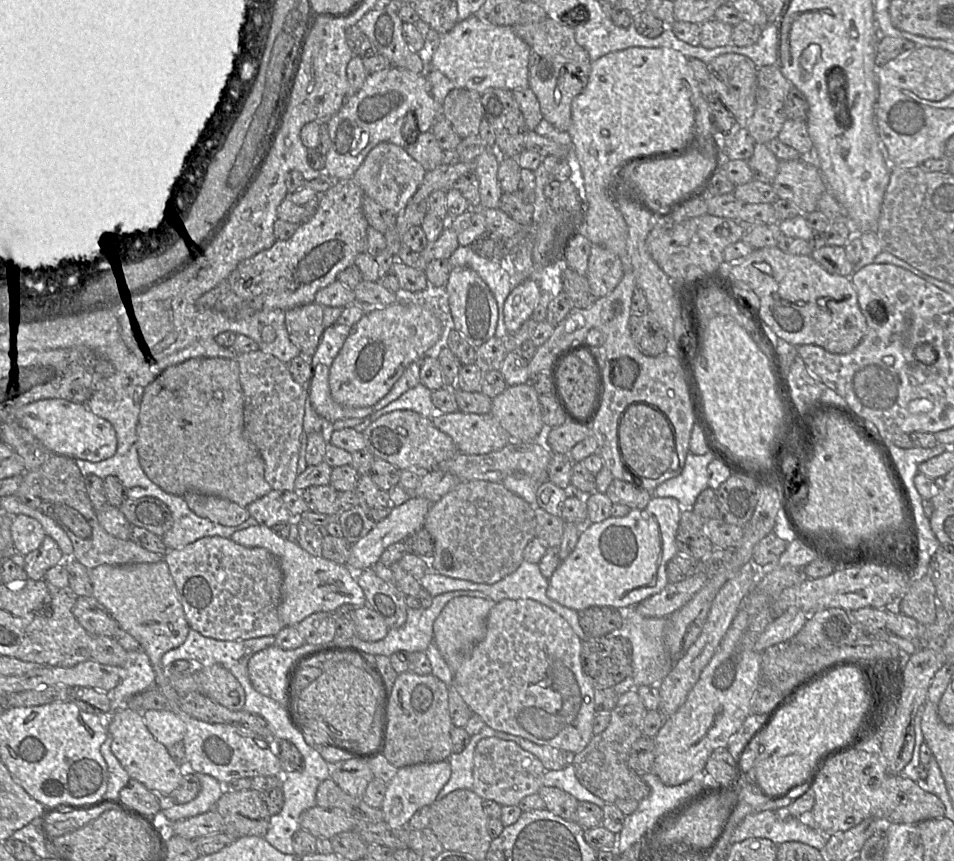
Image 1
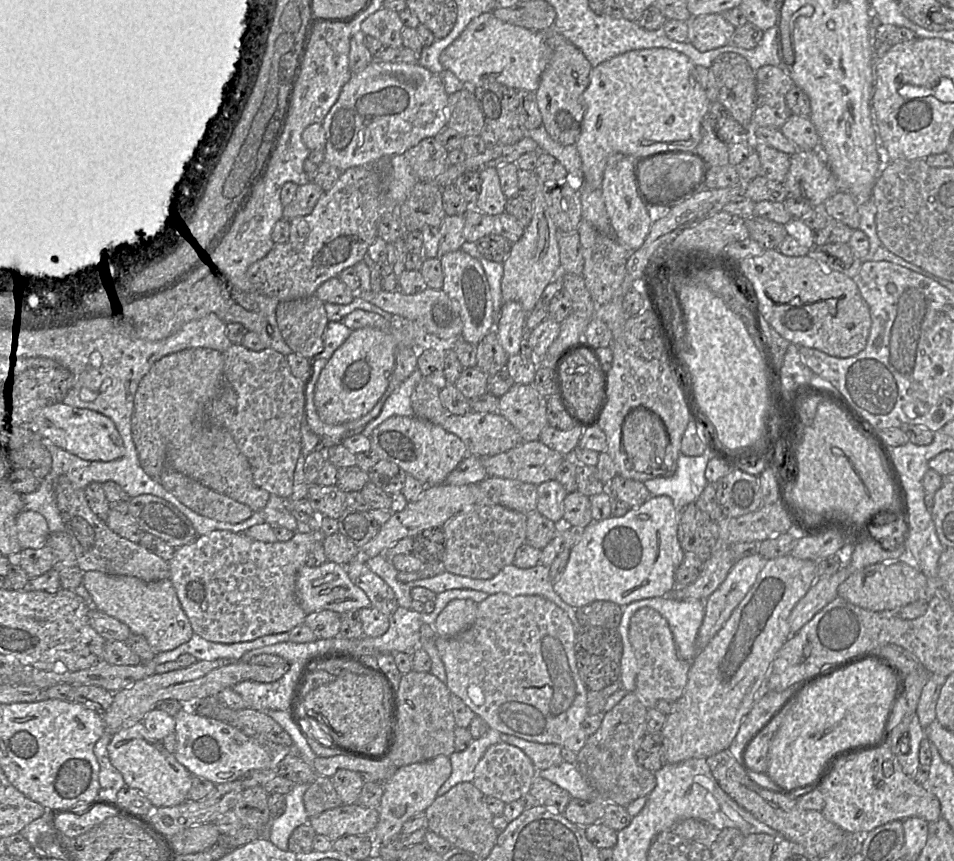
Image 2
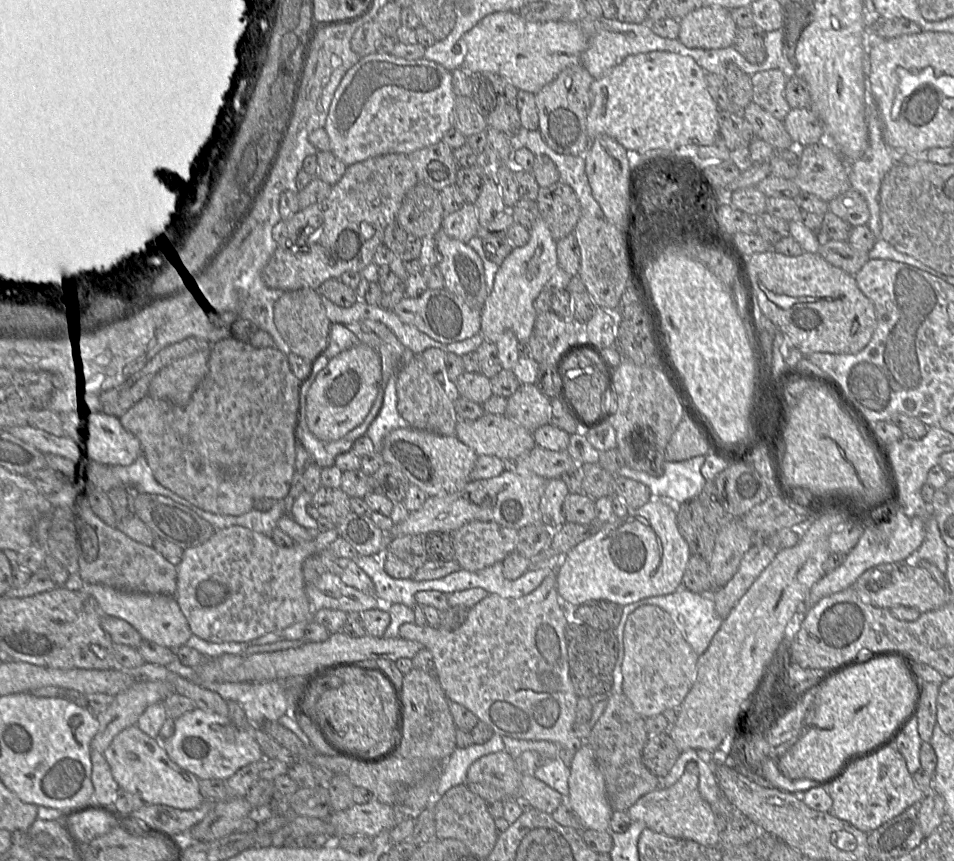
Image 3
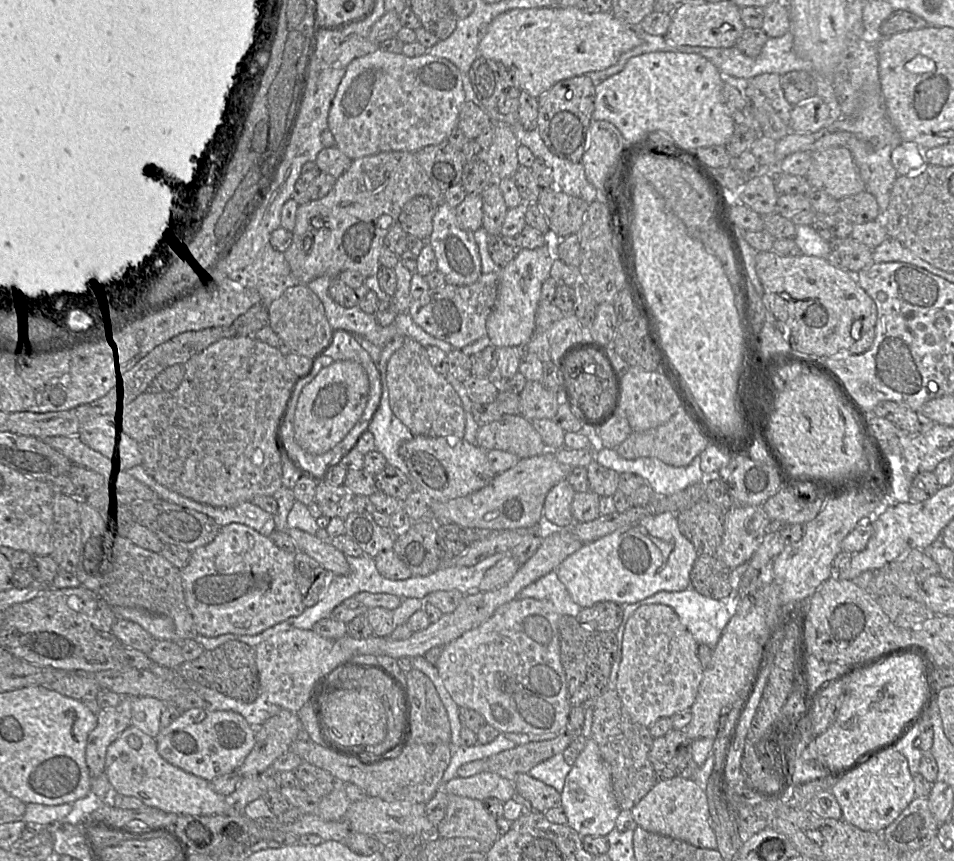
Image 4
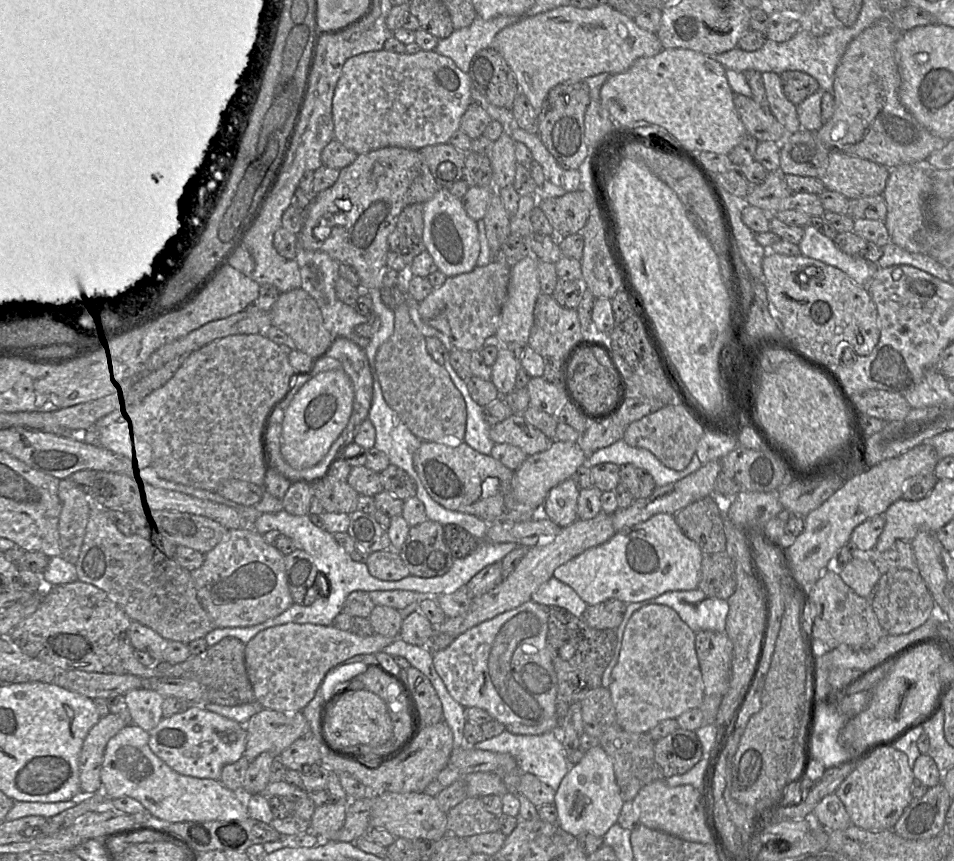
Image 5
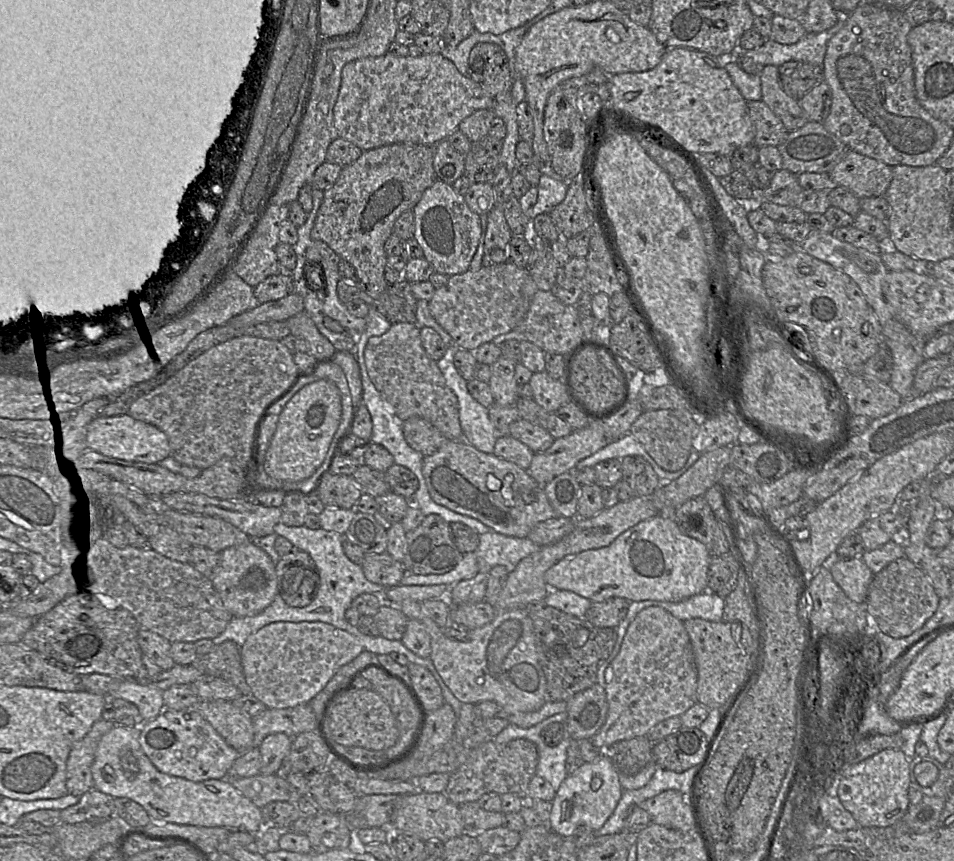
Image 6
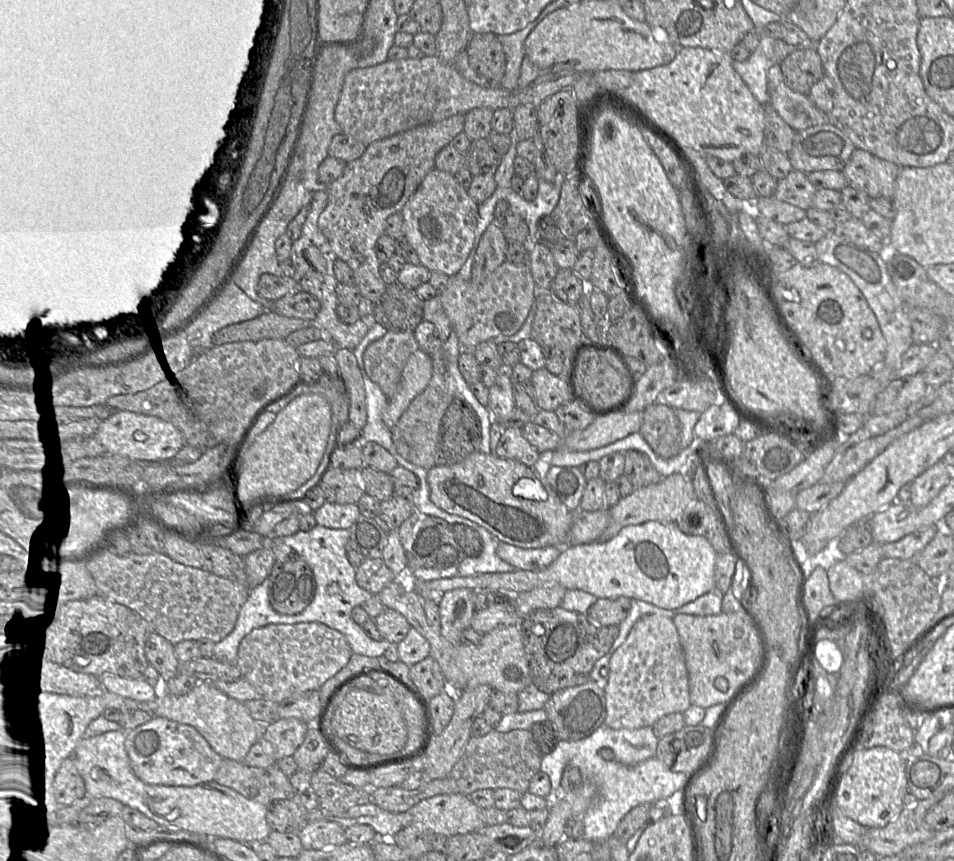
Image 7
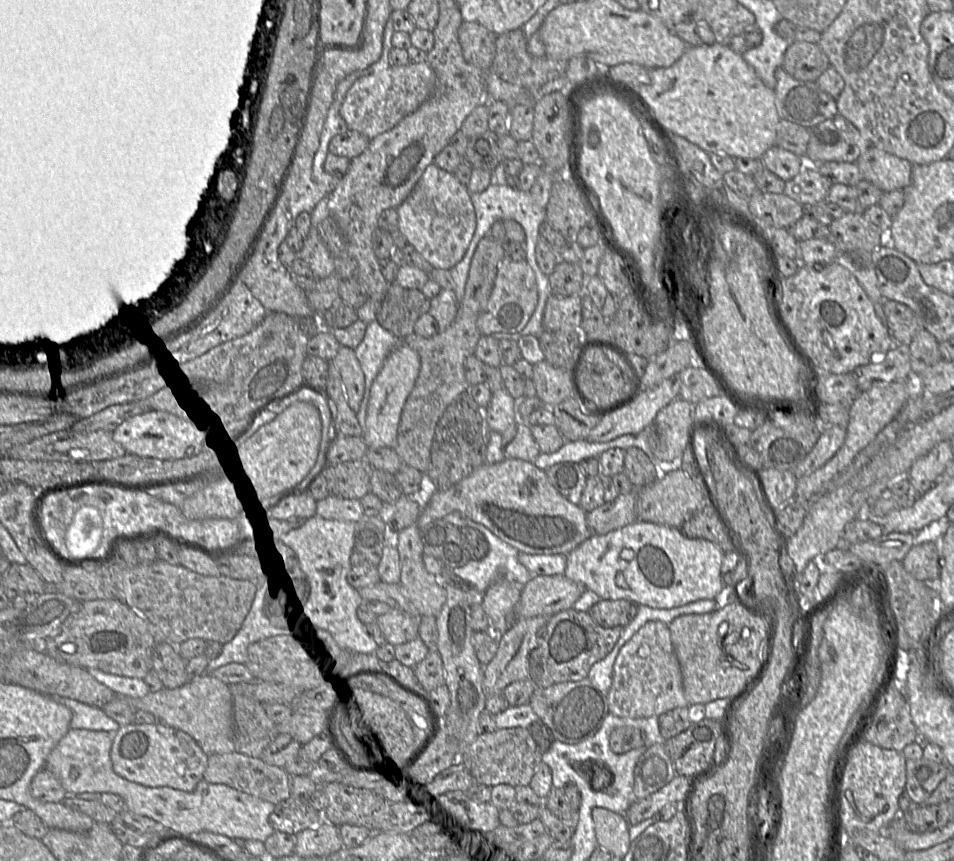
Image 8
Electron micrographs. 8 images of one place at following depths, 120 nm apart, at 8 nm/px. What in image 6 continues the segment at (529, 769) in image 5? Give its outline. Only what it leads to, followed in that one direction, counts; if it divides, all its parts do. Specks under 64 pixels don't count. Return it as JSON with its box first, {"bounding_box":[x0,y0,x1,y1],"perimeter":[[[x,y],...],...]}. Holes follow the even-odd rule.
{"bounding_box":[490,722,572,791],"perimeter":[[[540,722],[530,731],[506,729],[501,735],[490,737],[497,743],[506,743],[514,739],[523,738],[533,742],[538,751],[538,764],[536,775],[547,780],[555,791],[559,789],[562,782],[566,779],[566,758],[567,749],[572,738],[565,738],[556,746],[548,746],[541,737],[541,732],[546,728]]]}

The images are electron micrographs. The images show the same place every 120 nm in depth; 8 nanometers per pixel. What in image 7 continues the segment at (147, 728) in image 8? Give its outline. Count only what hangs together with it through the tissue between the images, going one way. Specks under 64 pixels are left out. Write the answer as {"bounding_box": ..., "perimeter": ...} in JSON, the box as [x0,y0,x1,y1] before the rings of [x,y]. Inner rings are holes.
{"bounding_box":[125,716,223,787],"perimeter":[[[159,716],[126,731],[125,749],[135,775],[150,785],[191,787],[214,781],[223,760],[196,728]]]}

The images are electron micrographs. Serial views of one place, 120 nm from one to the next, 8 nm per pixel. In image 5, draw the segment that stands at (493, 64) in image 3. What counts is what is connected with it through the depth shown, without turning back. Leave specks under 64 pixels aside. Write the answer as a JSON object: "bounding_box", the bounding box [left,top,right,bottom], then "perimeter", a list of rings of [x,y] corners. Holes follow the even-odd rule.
{"bounding_box":[492,3,663,116],"perimeter":[[[608,3],[591,8],[568,4],[524,17],[502,29],[492,47],[505,59],[515,75],[519,93],[528,98],[538,116],[548,92],[556,85],[584,81],[601,73],[623,73],[638,58],[655,56],[663,49],[656,33],[639,27]]]}

